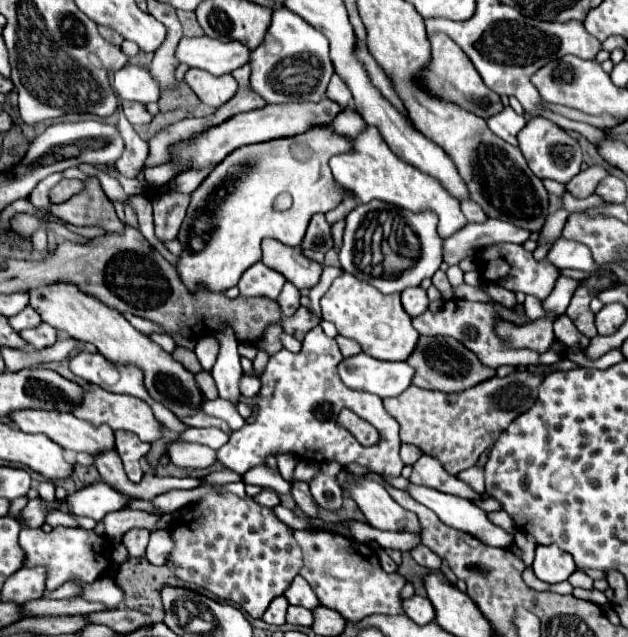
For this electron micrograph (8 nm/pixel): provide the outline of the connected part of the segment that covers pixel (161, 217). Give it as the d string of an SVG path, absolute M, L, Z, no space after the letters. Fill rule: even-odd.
M169 191L165 195L159 195L153 201L155 235L161 241L177 237L189 203L191 203L191 195L189 193L177 193L177 191Z

